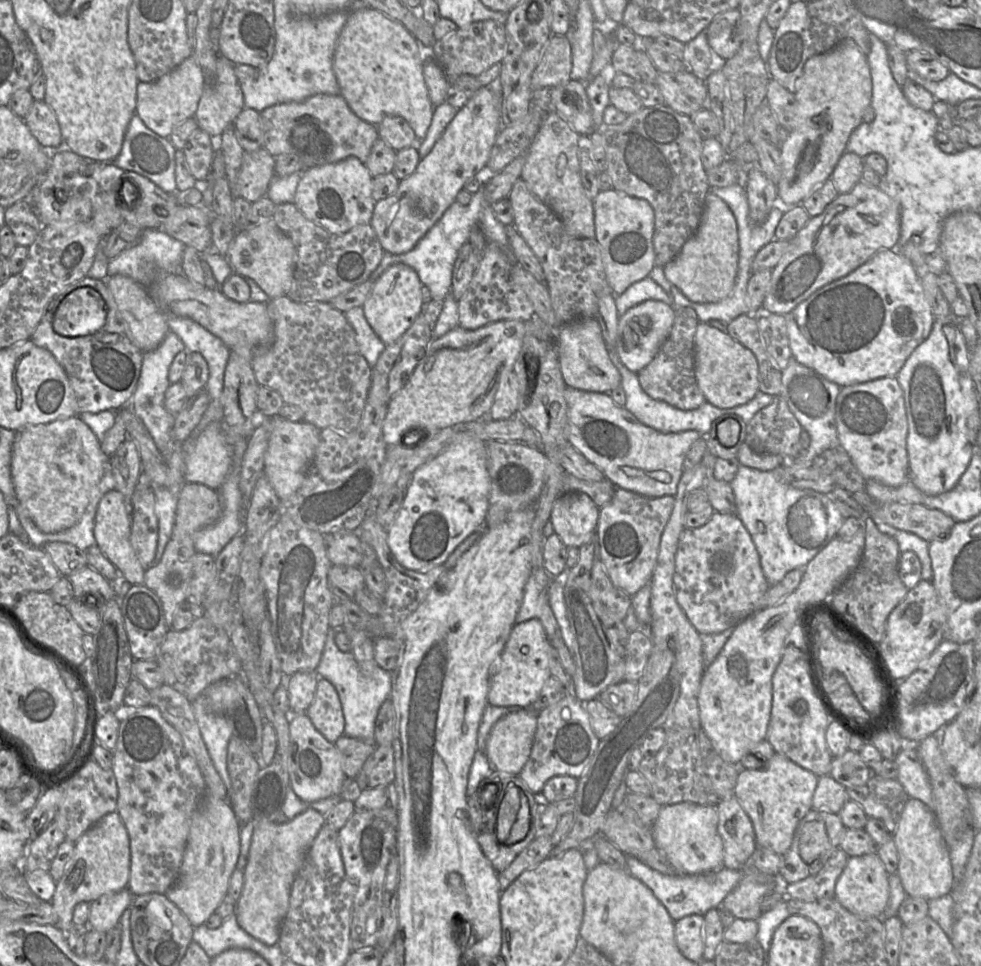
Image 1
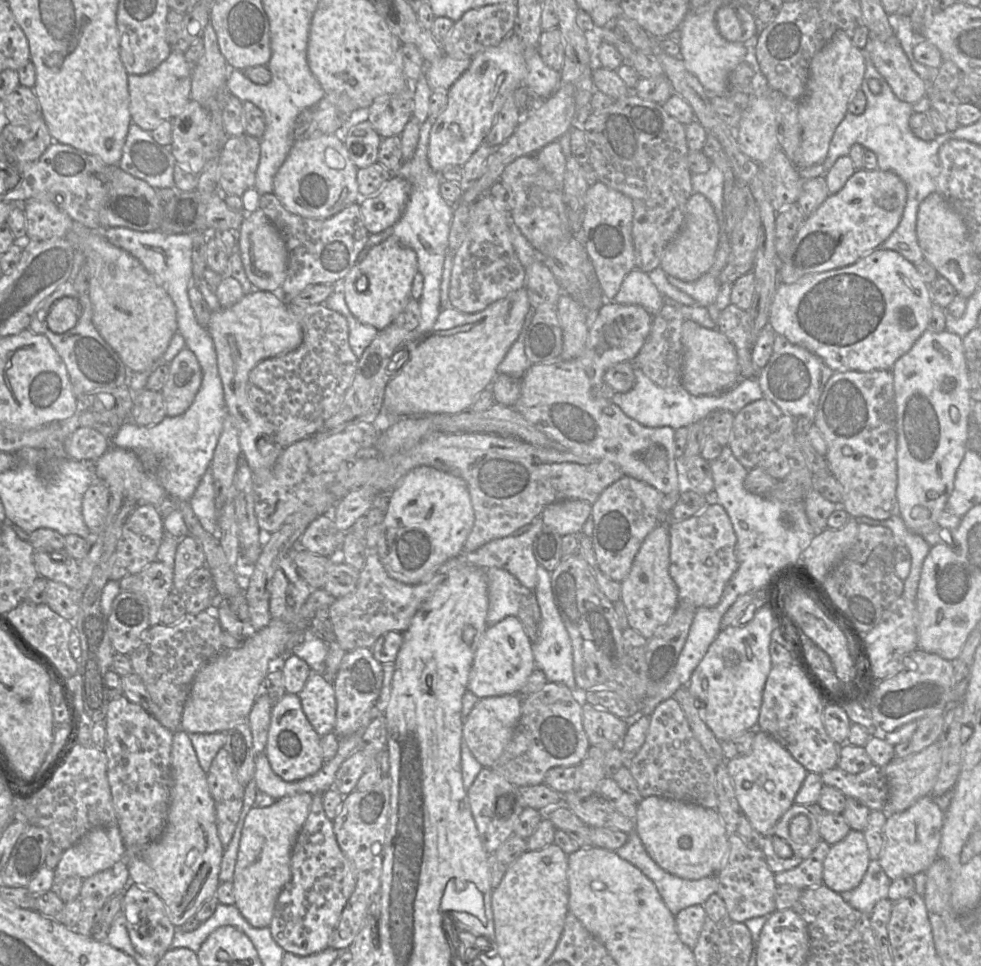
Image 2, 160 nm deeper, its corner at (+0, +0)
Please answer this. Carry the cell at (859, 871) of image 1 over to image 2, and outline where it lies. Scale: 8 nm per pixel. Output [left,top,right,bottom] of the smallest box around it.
[823,830,869,894]

